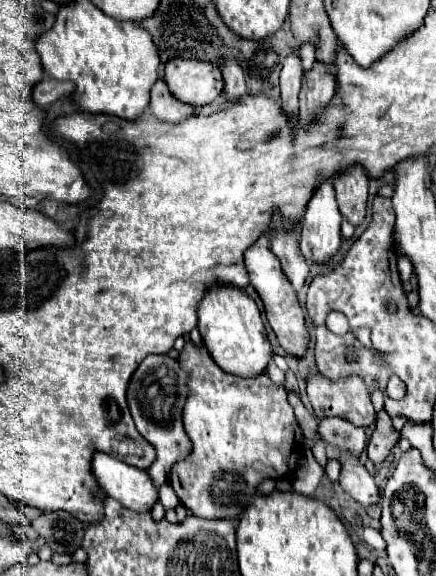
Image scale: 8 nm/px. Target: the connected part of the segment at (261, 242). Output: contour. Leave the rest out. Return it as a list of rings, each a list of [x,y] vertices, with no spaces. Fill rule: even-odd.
[[[266,236],[258,238],[246,250],[244,260],[246,260],[246,270],[248,270],[248,276],[250,276],[250,284],[254,286],[254,290],[262,298],[266,318],[268,318],[272,330],[276,332],[280,346],[288,354],[292,354],[296,358],[302,358],[308,350],[308,344],[310,344],[310,332],[308,332],[308,326],[306,326],[304,312],[302,312],[302,308],[296,300],[296,294],[294,294],[294,290],[290,290],[290,284],[286,282],[286,276],[282,274],[282,268],[278,266],[278,258],[274,258],[274,252],[270,250],[268,238]]]

